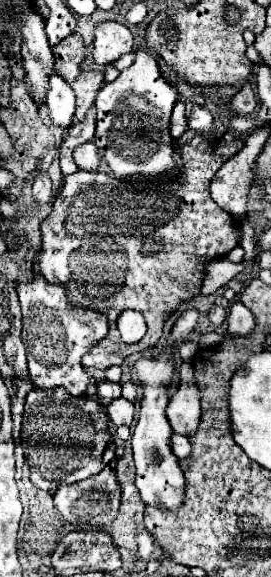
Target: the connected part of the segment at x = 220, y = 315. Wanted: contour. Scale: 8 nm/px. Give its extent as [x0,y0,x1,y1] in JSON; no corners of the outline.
[209,305,227,327]

